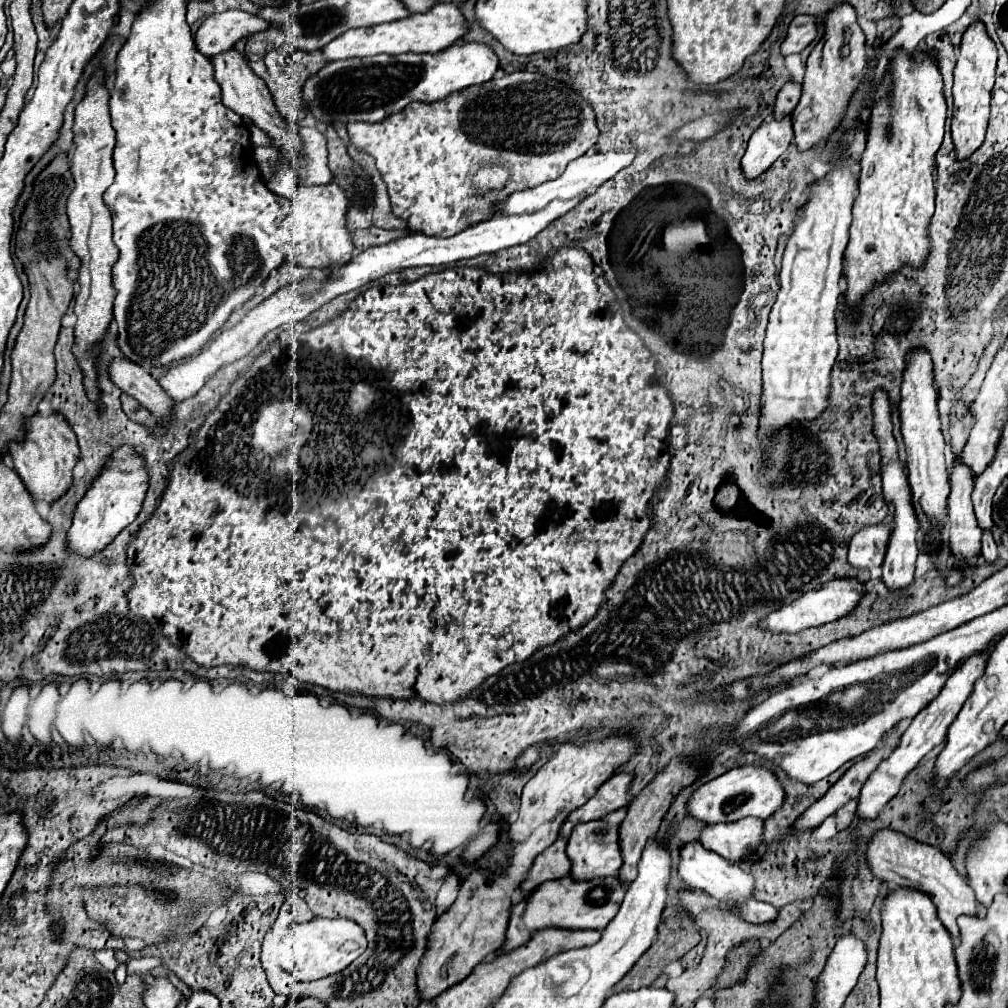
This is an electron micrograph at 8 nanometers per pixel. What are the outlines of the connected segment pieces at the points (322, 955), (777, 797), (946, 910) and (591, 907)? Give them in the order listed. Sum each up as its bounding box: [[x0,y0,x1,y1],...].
[[279,918,367,982],[689,764,785,824],[867,830,977,940],[503,876,625,950]]

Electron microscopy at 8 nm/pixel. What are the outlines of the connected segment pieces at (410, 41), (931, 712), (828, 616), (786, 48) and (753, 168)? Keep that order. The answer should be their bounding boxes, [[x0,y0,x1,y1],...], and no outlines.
[[323,4,469,62],[855,646,991,820],[761,578,865,634],[781,16,817,56],[741,116,791,180]]

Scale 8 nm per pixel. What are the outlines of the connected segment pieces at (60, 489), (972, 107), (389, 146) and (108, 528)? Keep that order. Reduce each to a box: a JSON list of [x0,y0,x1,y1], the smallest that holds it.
[[9,414,79,504],[951,26,997,160],[347,72,599,238],[67,444,149,558]]

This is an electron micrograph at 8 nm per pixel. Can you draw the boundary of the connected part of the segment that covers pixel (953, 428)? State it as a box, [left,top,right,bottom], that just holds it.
[949,400,971,452]

